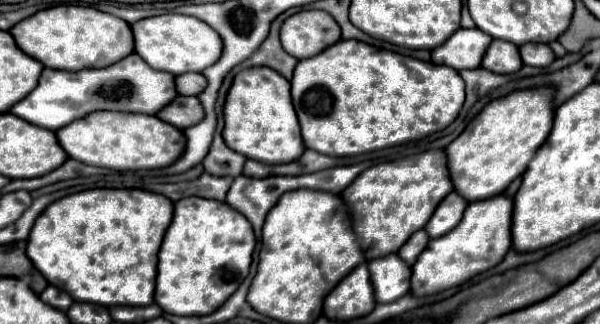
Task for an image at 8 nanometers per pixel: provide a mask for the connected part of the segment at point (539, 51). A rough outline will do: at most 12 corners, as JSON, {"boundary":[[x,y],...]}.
{"boundary":[[521,45],[525,65],[549,67],[557,57],[549,45]]}

